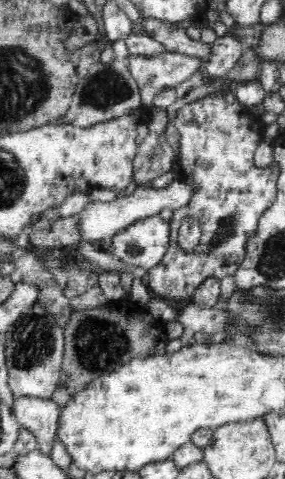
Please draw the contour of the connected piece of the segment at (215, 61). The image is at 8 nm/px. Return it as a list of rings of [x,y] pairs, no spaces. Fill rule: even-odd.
[[[239,24],[230,25],[228,34],[220,36],[214,41],[212,56],[208,60],[209,64],[202,67],[207,80],[224,79],[229,70],[242,58],[246,48],[244,48],[244,43],[232,33],[232,29],[236,27],[242,26],[239,26]]]

